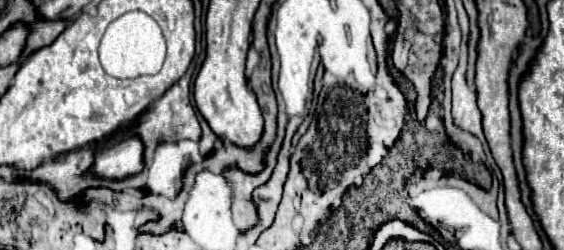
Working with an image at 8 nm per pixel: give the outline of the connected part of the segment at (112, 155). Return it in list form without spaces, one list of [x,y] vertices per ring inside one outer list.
[[[127,136],[121,142],[103,146],[95,154],[89,174],[103,180],[125,180],[137,176],[145,166],[143,152],[143,140],[139,136]]]

